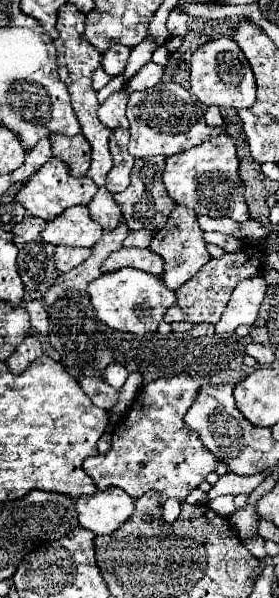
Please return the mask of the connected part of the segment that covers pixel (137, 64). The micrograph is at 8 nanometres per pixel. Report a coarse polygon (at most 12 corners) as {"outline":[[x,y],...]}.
{"outline":[[144,39],[132,49],[122,77],[130,79],[150,61],[156,45]]}

